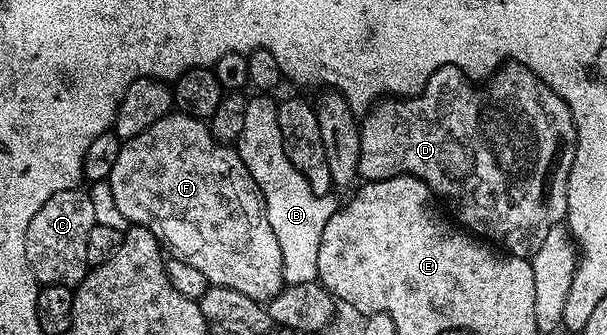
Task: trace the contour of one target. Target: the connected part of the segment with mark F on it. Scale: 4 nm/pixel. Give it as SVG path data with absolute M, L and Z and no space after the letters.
M171 111L165 117L160 117L154 125L144 129L139 135L128 138L119 151L119 159L115 159L115 167L111 167L107 188L109 188L110 195L113 196L114 207L126 217L126 222L129 225L141 225L143 228L151 230L159 238L162 246L168 252L169 249L173 252L170 254L176 260L203 271L203 275L208 279L210 285L243 291L243 295L262 303L270 302L285 285L283 279L283 251L279 251L279 239L275 239L275 231L271 231L271 223L267 223L265 203L261 199L261 192L257 190L255 179L251 179L251 175L247 171L243 159L238 155L236 148L232 144L218 141L213 135L213 130L209 128L204 120L180 111Z

